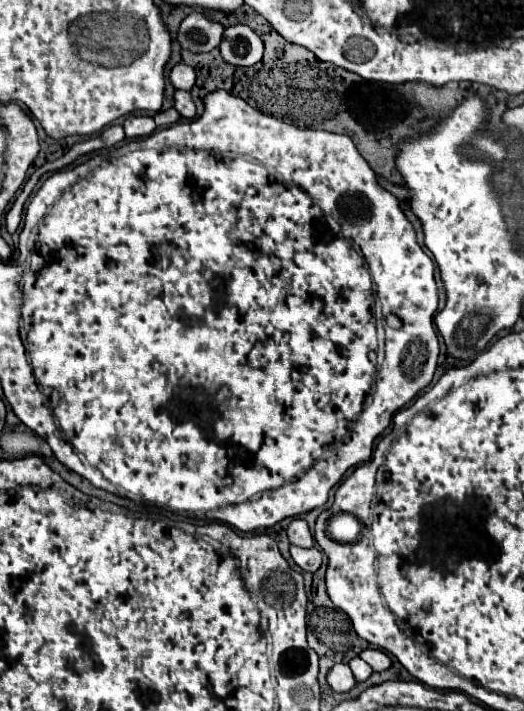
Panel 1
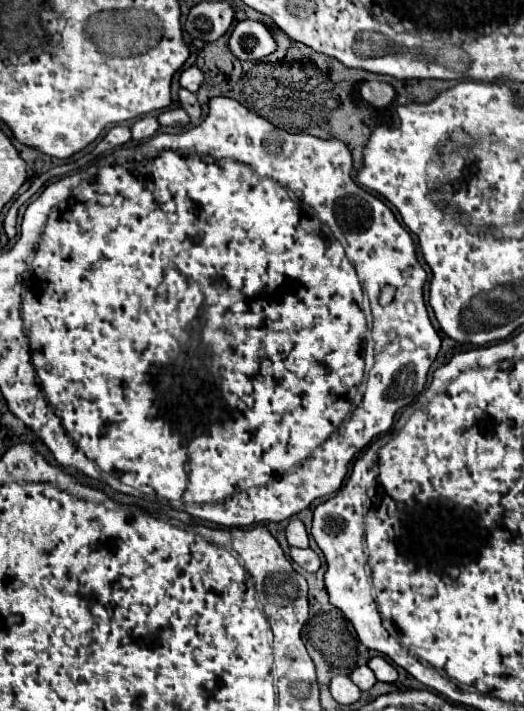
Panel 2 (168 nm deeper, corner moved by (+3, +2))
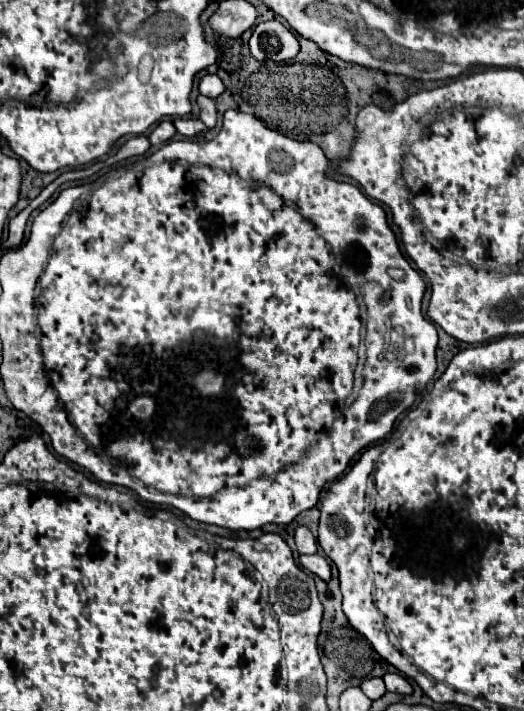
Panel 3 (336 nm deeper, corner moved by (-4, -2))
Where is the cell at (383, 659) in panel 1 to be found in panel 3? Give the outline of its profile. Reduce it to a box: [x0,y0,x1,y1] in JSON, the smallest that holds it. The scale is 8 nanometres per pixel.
[384,673,412,695]

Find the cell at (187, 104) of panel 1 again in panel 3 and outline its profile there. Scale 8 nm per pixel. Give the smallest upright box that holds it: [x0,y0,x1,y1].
[198,95,216,127]

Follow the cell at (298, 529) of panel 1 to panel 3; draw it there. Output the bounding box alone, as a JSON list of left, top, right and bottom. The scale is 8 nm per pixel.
[294,527,318,553]

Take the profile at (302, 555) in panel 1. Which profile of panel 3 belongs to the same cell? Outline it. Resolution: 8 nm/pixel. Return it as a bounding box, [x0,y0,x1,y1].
[300,555,330,581]

